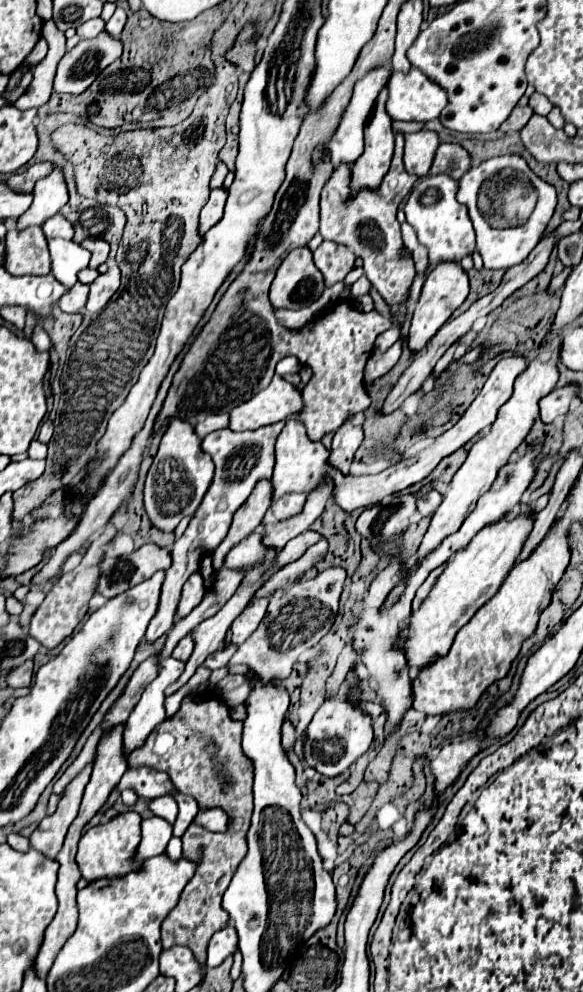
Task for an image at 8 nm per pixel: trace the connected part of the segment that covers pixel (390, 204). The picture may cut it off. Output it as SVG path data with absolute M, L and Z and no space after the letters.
M396 133L396 151L390 169L384 175L384 181L376 189L360 189L358 193L352 193L350 187L352 169L350 165L338 165L322 189L322 201L320 201L320 235L324 239L350 247L356 257L362 257L366 277L370 279L370 283L384 301L392 307L396 315L396 323L404 321L404 309L400 307L400 303L406 299L416 271L414 261L404 259L400 255L402 237L400 237L400 223L396 219L396 211L398 205L404 201L404 197L408 197L408 193L412 191L416 181L420 181L420 177L412 177L404 169L402 155L404 155L404 133Z

